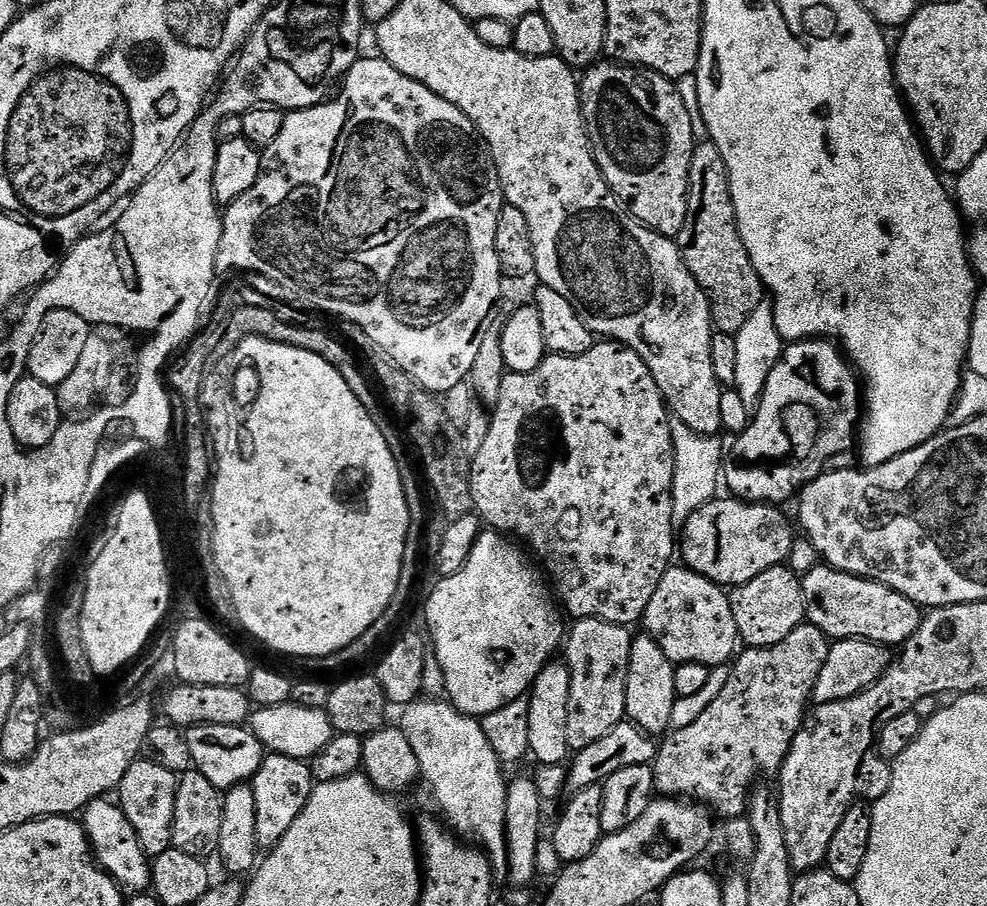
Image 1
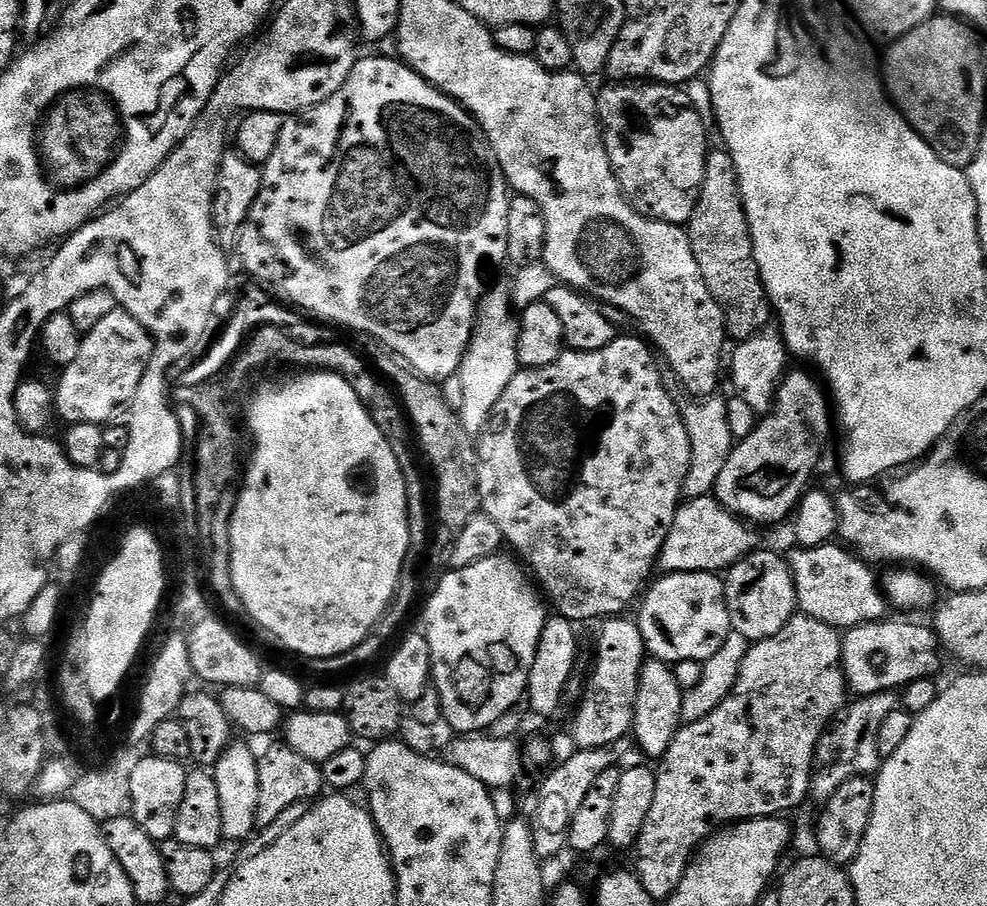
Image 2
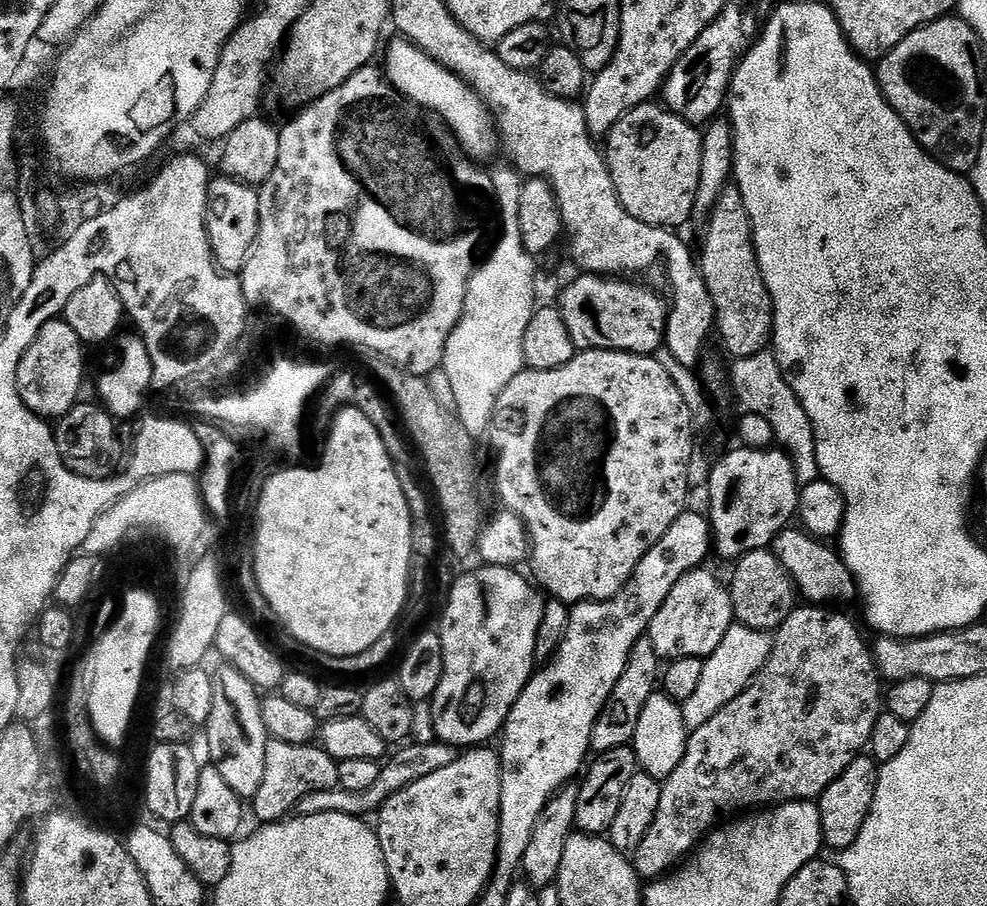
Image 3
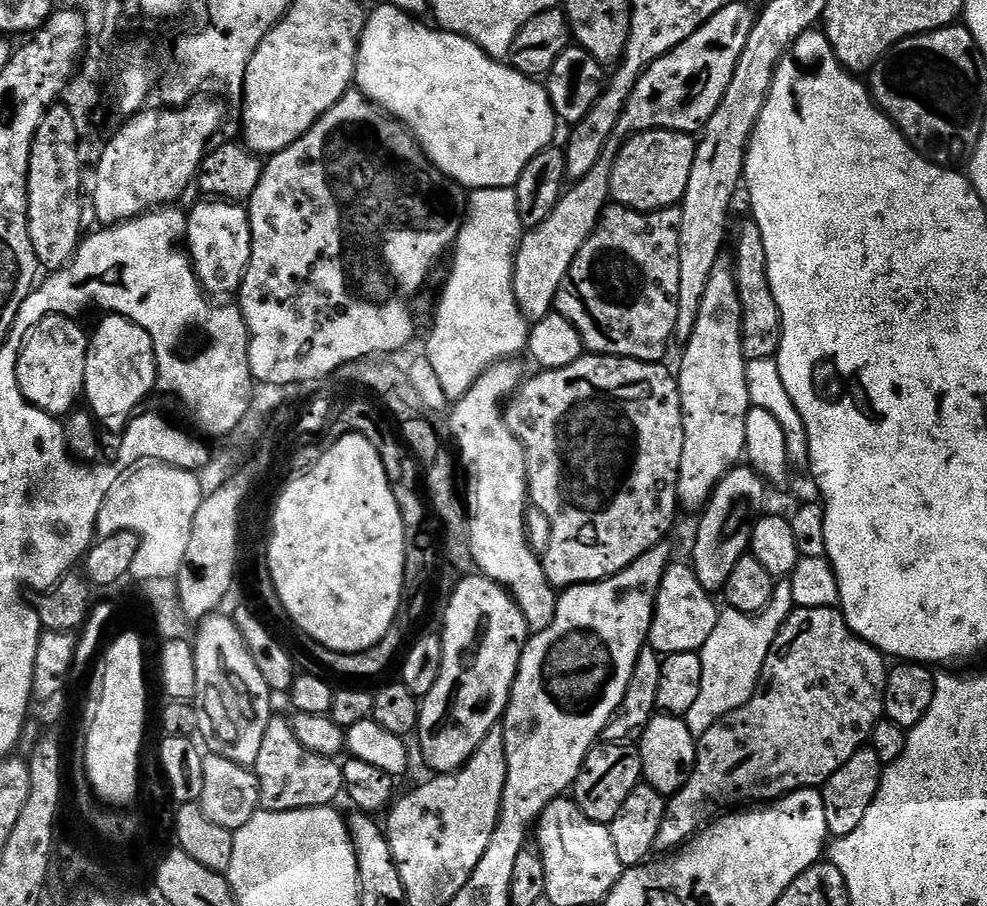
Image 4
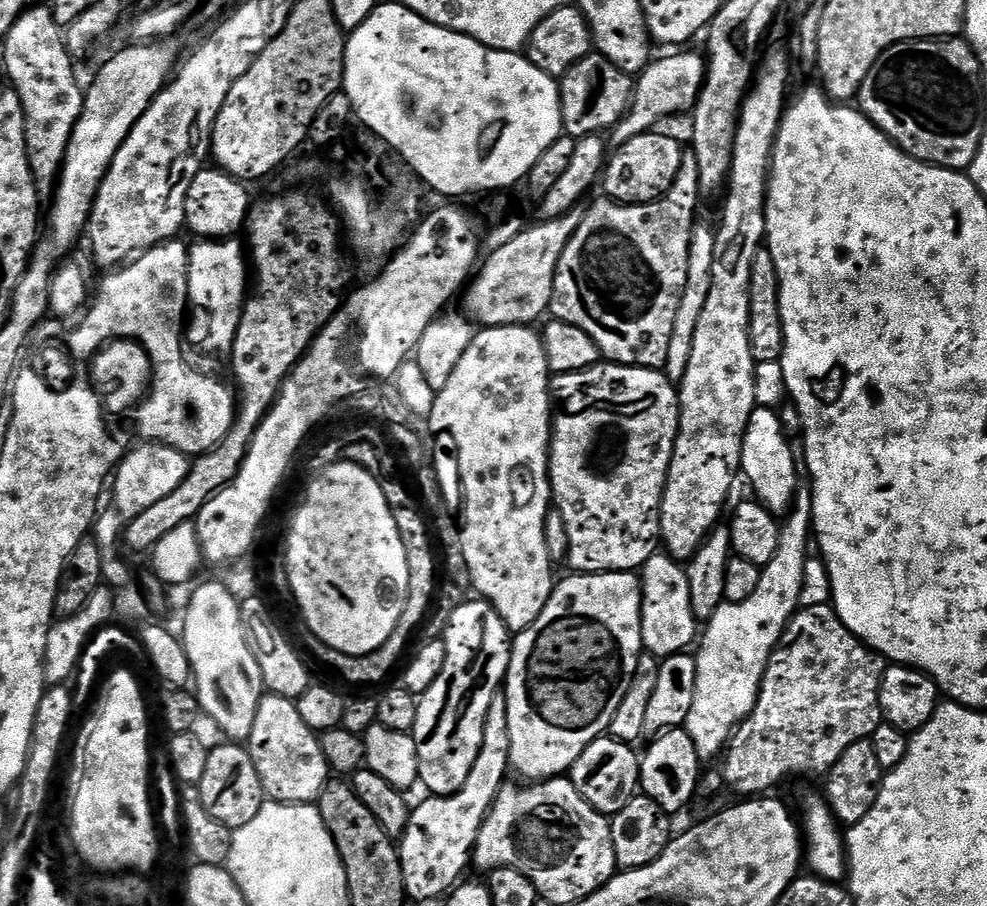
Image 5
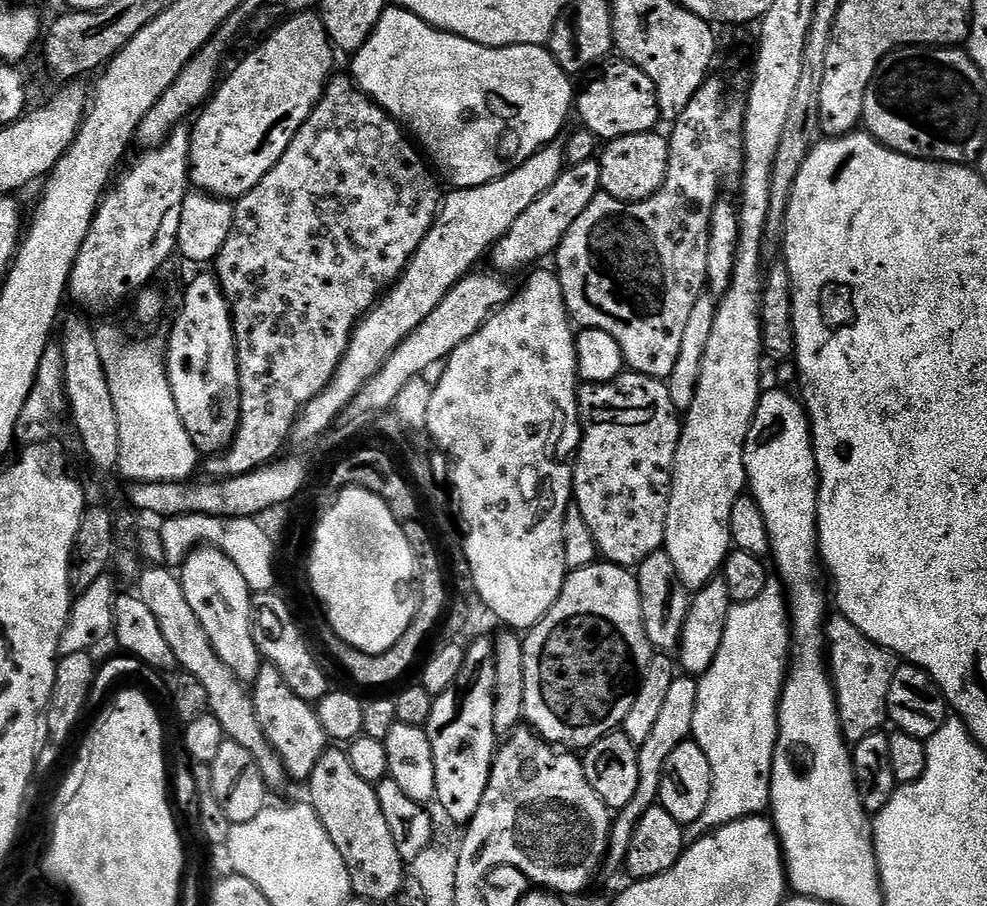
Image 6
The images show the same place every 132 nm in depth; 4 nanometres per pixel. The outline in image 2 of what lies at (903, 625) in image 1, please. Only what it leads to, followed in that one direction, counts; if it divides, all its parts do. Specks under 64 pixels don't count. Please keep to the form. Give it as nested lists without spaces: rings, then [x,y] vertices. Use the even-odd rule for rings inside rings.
[[[836,542],[817,548],[796,546],[793,549],[792,553],[787,553],[786,559],[796,587],[796,607],[803,615],[829,624],[837,630],[852,629],[860,624],[874,624],[885,619],[886,597],[878,583],[878,576],[876,580],[872,573],[875,571],[859,556]]]

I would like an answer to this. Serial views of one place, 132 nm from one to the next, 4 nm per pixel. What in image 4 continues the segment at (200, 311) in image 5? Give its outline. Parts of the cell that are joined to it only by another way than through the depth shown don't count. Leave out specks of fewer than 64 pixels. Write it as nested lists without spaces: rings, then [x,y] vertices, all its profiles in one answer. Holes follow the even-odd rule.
[[[204,198],[201,201],[201,204],[194,205],[192,213],[189,211],[186,216],[186,251],[192,261],[192,268],[196,271],[205,293],[239,293],[252,249],[248,209],[240,202],[221,202],[211,198]]]

